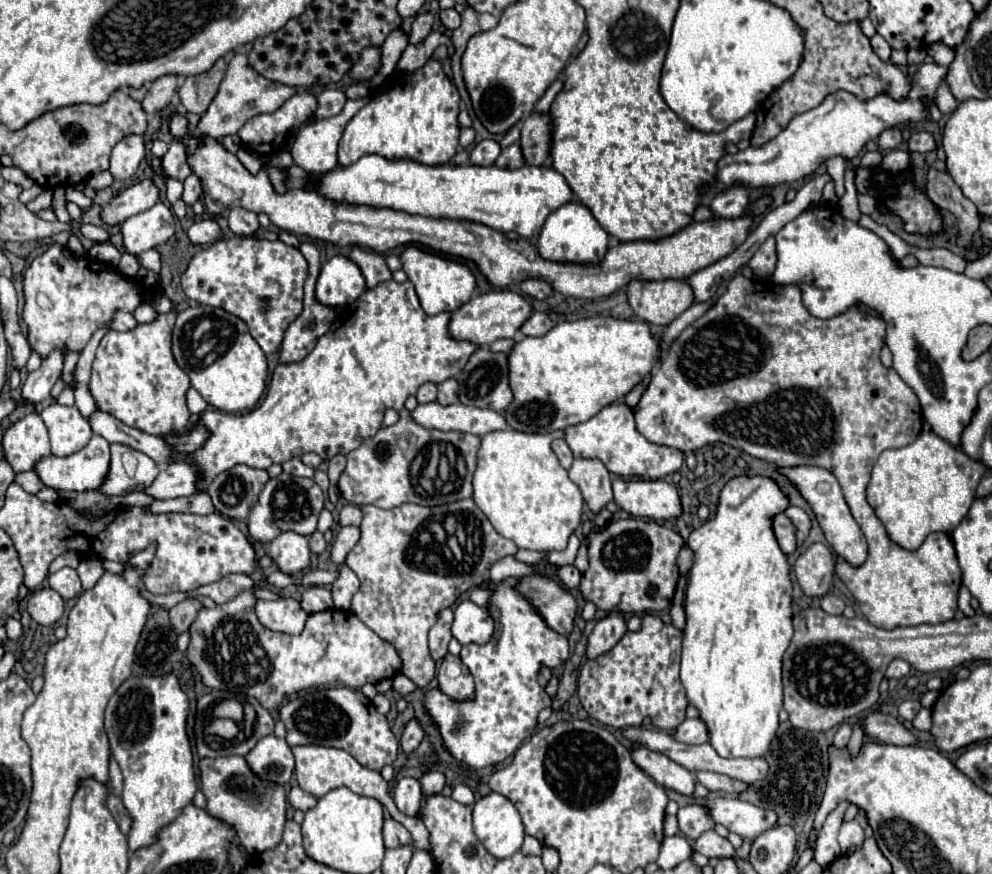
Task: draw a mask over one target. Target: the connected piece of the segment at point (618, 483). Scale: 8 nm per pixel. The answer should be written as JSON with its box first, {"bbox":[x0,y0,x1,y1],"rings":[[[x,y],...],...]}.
{"bbox":[614,480,682,520],"rings":[[[614,480],[614,502],[632,516],[670,520],[682,514],[676,486],[664,480]]]}

